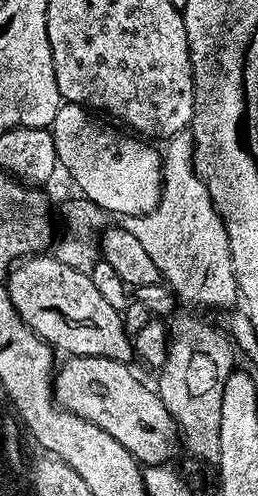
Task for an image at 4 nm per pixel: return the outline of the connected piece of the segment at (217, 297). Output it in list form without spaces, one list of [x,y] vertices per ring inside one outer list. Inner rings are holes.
[[[165,156],[162,161],[160,202],[156,210],[141,217],[120,217],[118,225],[119,228],[130,231],[130,235],[134,235],[138,243],[142,243],[142,248],[150,254],[150,259],[154,259],[154,267],[158,267],[163,284],[172,290],[177,302],[184,304],[185,301],[186,304],[197,305],[200,309],[225,308],[224,310],[237,304],[236,272],[232,266],[230,239],[224,219],[212,202],[206,183],[197,175],[191,156]]]

